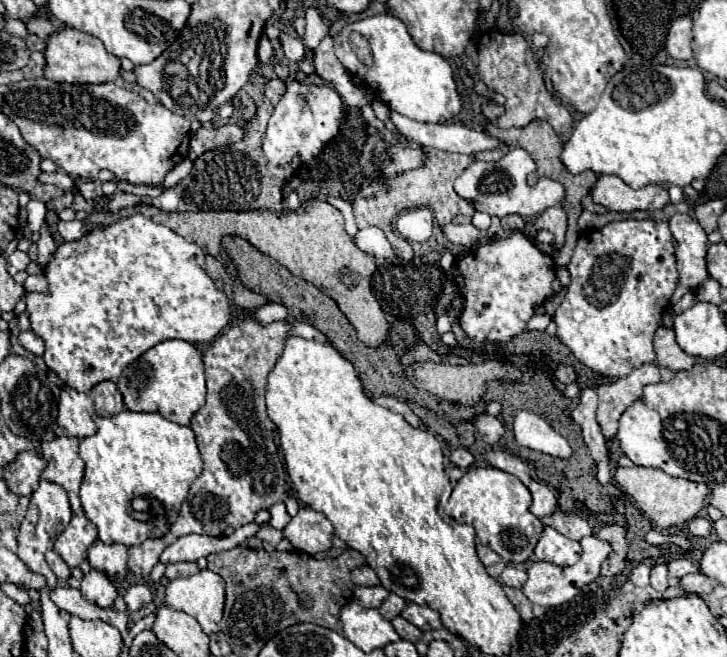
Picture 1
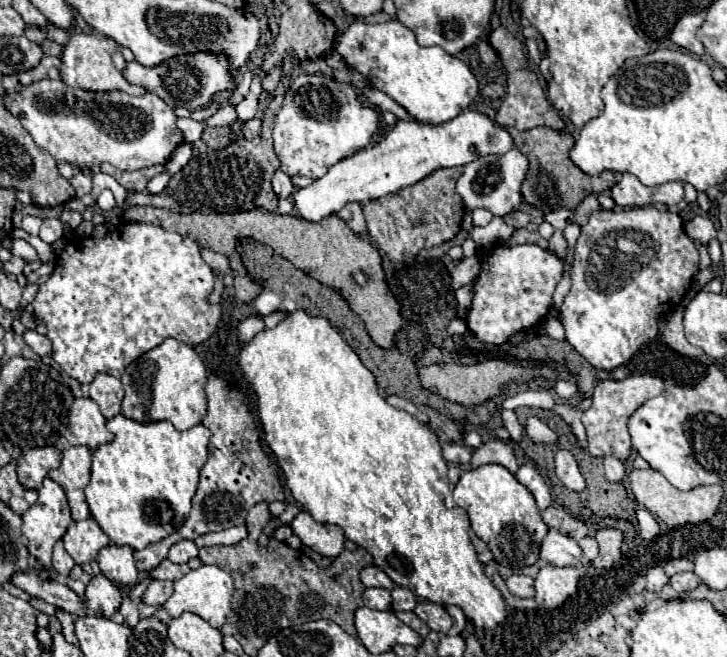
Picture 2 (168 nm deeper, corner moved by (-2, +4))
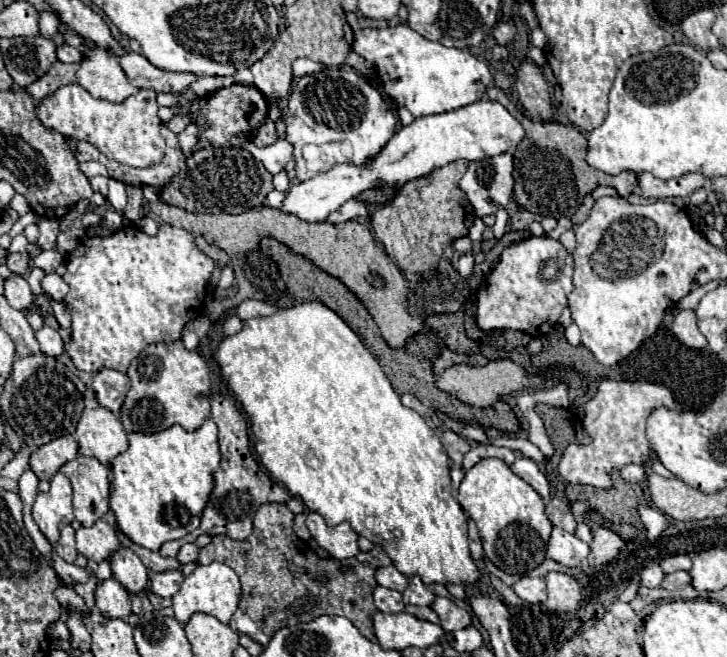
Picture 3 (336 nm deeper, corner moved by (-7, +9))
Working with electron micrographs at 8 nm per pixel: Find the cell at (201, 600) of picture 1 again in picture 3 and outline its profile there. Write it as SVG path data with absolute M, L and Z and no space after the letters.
M210 563L210 565L198 565L180 585L180 591L172 597L172 609L174 609L174 617L180 623L186 623L190 619L192 613L208 613L212 617L216 617L220 623L228 623L230 617L234 615L234 611L238 609L238 601L240 601L240 581L238 575L224 563Z

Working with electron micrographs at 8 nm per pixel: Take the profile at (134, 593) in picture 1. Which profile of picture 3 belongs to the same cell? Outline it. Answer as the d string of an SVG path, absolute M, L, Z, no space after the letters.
M164 571L164 573L152 575L150 589L152 589L152 593L156 593L160 597L174 597L178 593L182 581L184 581L182 571Z

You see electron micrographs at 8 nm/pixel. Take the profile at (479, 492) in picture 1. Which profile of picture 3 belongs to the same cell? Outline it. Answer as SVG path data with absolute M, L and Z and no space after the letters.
M482 459L468 469L458 489L458 503L476 521L484 553L496 567L506 573L526 575L544 561L552 523L544 515L540 495L516 473L512 473L504 461Z

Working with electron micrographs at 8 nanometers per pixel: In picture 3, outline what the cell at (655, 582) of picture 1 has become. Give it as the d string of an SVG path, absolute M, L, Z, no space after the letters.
M652 563L642 571L640 579L642 579L644 587L660 587L660 583L664 581L664 571L658 563Z

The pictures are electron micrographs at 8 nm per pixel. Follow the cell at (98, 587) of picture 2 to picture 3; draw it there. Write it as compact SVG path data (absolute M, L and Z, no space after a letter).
M106 579L96 587L96 607L110 619L124 619L130 615L130 595L114 579Z

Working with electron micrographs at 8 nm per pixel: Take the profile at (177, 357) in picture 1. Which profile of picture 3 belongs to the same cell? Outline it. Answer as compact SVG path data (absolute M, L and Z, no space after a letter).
M182 341L148 345L128 367L130 391L120 409L126 431L156 433L172 425L196 431L210 417L210 369L206 361L188 351Z

